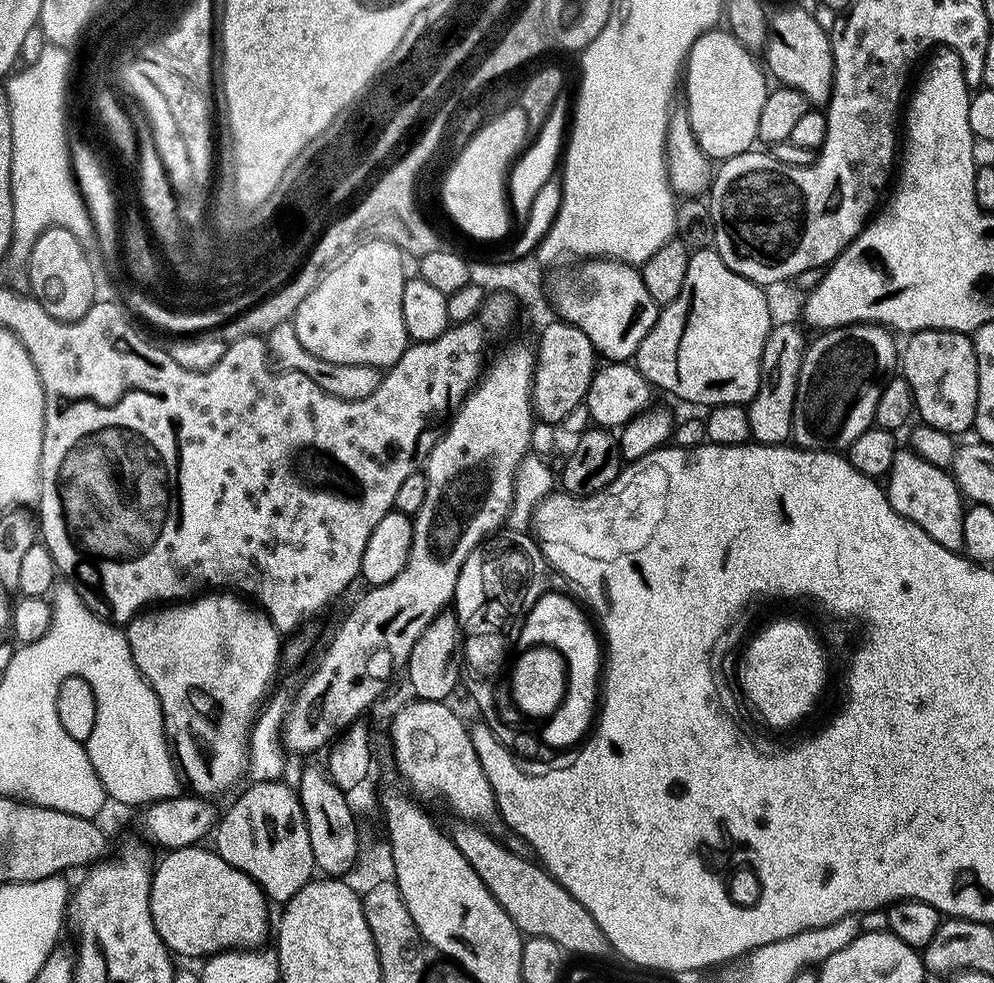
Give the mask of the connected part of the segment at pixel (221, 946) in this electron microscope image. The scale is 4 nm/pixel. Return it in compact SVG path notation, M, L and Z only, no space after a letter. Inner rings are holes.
M192 845L190 847L182 847L171 849L164 854L164 858L155 865L153 869L153 876L151 882L151 920L154 922L155 929L158 930L159 937L169 948L169 951L177 957L184 956L186 958L206 958L210 955L216 955L220 951L231 950L252 950L261 947L261 944L268 936L270 936L270 928L268 932L268 907L270 907L267 897L261 888L254 883L252 879L246 874L242 874L236 867L230 866L225 859L218 855L215 849L204 848L201 845Z

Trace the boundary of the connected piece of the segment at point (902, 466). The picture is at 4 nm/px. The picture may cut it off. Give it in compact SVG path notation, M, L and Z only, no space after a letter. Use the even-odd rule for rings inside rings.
M914 450L907 451L897 451L894 466L886 477L890 506L894 506L898 514L926 530L926 534L930 534L934 542L946 546L946 550L960 552L964 546L962 522L966 511L965 497L956 487L955 479L945 469L934 466Z

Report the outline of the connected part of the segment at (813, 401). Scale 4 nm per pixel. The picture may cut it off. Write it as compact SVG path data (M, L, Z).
M847 324L844 328L821 331L817 336L820 337L804 349L804 361L796 387L792 440L801 448L840 452L848 449L854 438L859 438L865 430L873 427L880 392L893 371L891 368L898 364L897 337L879 324Z

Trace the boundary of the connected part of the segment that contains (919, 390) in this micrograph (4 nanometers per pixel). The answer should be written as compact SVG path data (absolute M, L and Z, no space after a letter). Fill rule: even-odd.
M927 328L911 333L908 345L902 348L902 375L910 382L916 403L915 415L931 428L959 434L973 427L978 406L978 366L972 336L966 332L951 332Z

